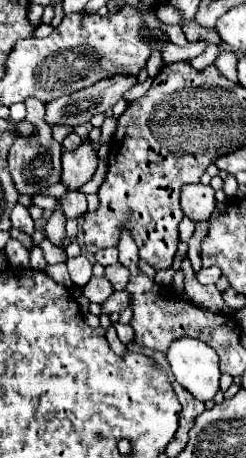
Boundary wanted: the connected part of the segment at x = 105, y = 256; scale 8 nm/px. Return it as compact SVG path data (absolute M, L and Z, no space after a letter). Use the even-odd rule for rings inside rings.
M109 247L109 249L97 251L97 253L95 253L95 259L97 259L97 263L101 263L103 267L115 263L115 261L117 261L117 247Z

